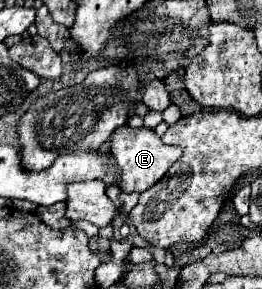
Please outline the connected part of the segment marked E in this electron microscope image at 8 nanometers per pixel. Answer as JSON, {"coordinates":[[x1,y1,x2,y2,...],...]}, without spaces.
{"coordinates":[[120,126,112,134,112,146,110,154,116,158,122,176,120,176,120,190,124,192,144,192,150,186,154,186,168,170,170,166,182,156,180,148,166,146,150,128,130,128,130,126]]}

